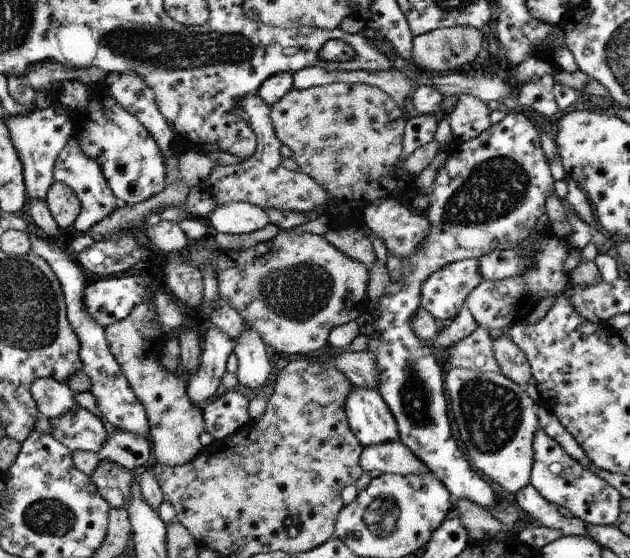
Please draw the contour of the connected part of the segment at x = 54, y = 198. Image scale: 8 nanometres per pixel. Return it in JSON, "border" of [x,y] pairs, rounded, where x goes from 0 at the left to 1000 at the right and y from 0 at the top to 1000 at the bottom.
{"border":[[[87,324],[73,348],[73,362],[95,409],[111,407],[129,385],[129,358],[103,328]]]}

